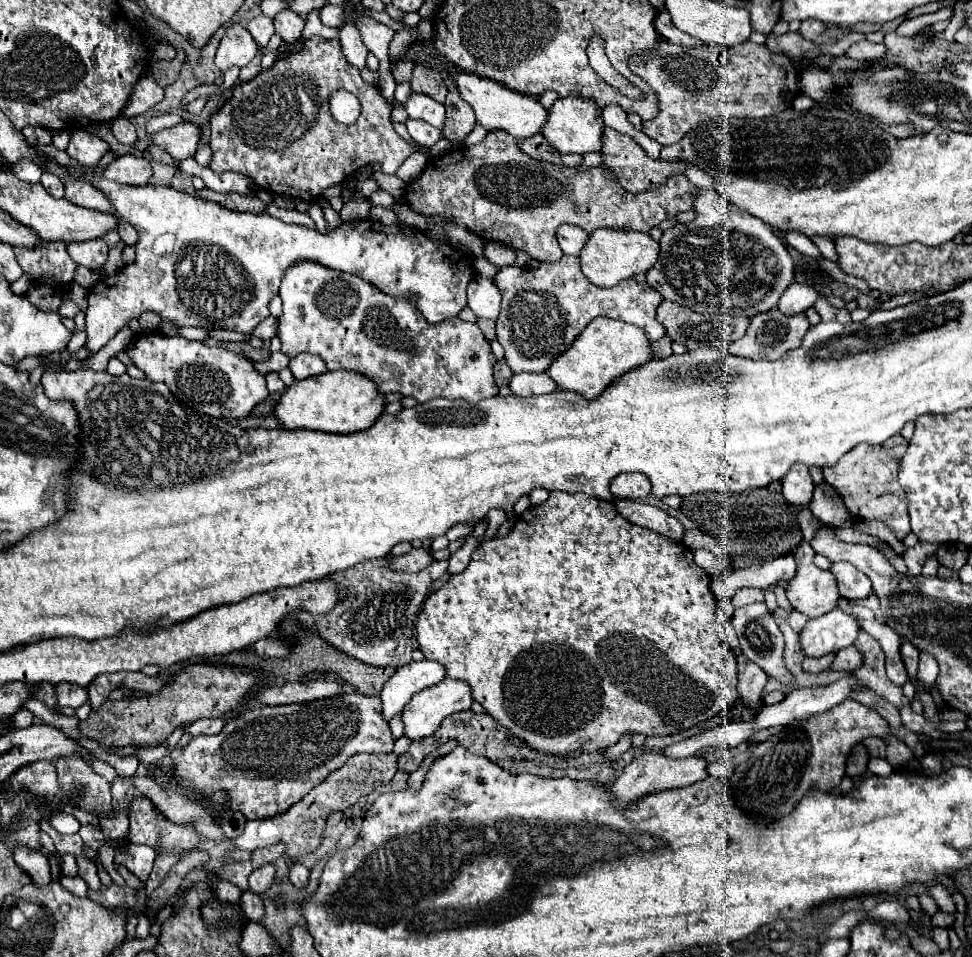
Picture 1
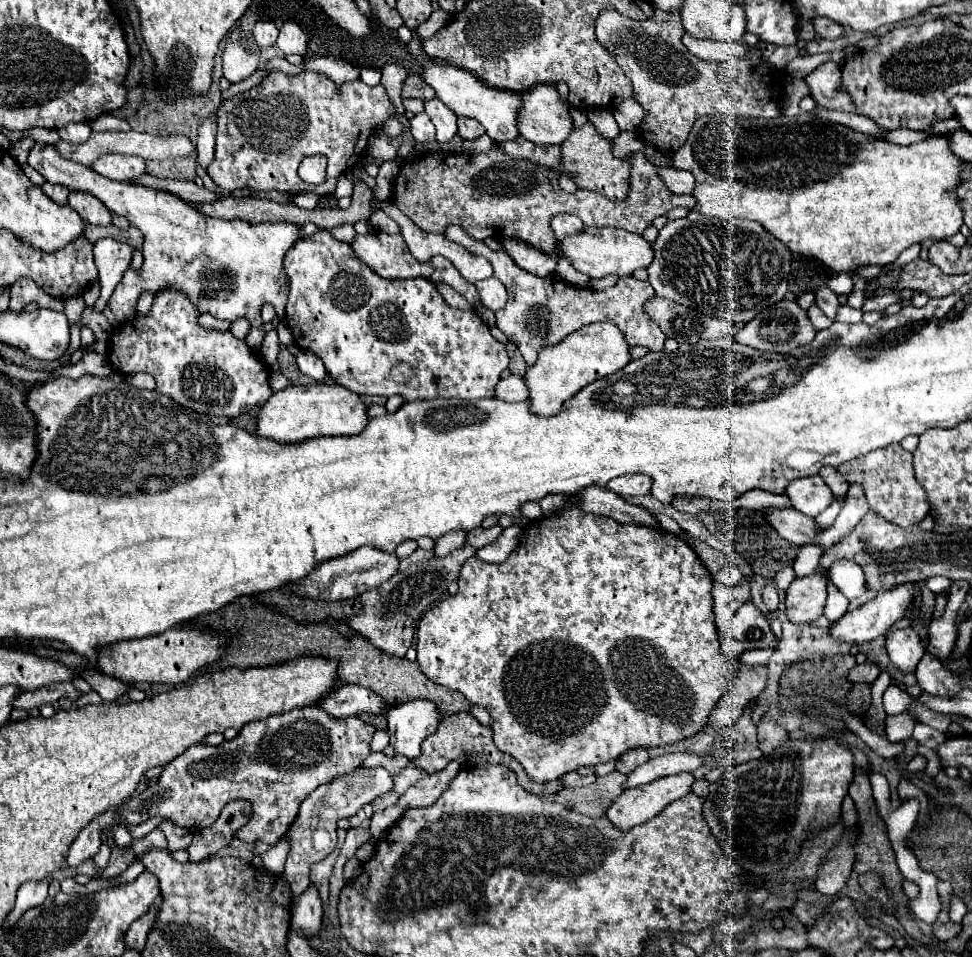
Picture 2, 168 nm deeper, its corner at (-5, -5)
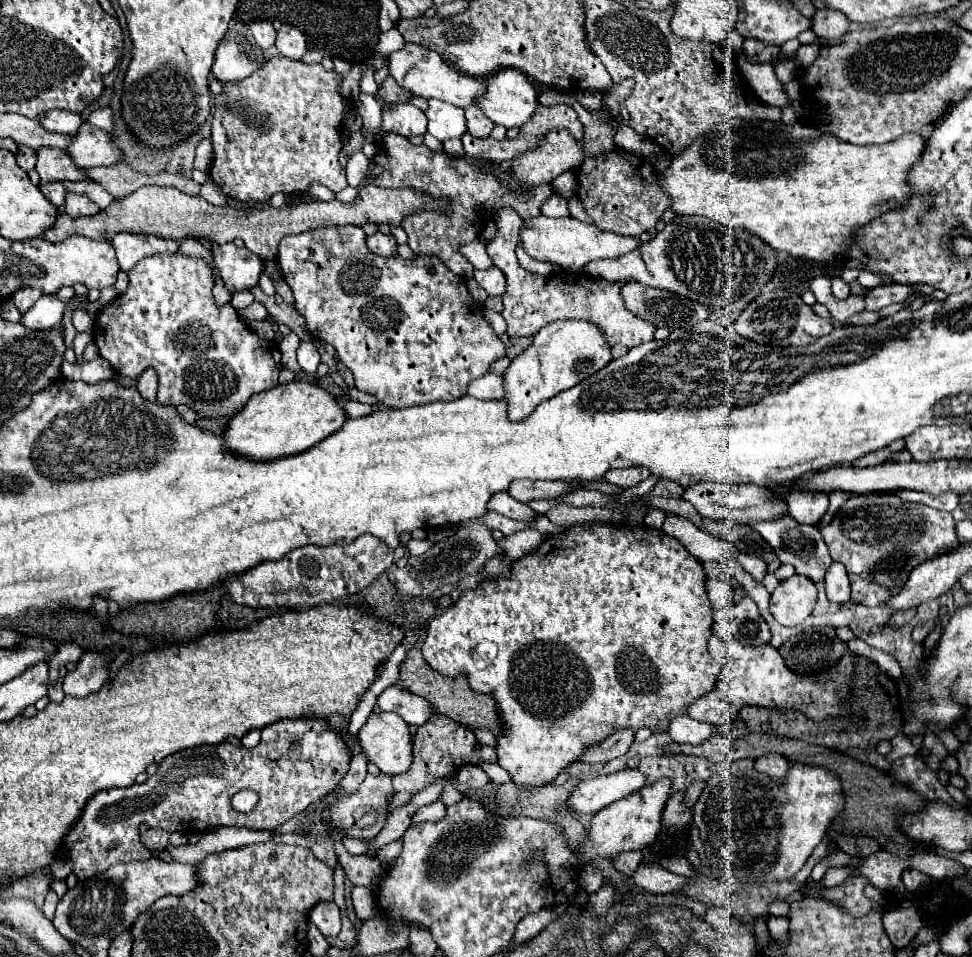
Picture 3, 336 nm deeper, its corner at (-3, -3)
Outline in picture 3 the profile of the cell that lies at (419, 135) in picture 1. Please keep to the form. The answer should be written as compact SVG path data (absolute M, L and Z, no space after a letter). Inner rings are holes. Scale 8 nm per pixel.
M398 103L394 105L392 111L388 111L388 105L384 109L384 131L388 133L398 133L404 137L410 135L424 135L426 133L426 115L410 105L410 103Z

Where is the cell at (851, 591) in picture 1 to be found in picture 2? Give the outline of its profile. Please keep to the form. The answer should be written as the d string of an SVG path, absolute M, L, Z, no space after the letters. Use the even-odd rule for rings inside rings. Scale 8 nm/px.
M834 561L832 567L828 569L828 577L830 581L842 591L844 597L852 599L852 597L858 597L862 595L866 589L864 589L864 573L862 573L862 567L854 561Z

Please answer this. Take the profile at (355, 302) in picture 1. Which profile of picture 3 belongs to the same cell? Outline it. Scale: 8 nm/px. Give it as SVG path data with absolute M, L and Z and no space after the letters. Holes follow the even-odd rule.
M356 225L322 227L322 229L306 231L306 233L300 233L300 235L288 235L288 237L284 237L280 241L278 265L282 269L284 281L290 285L290 289L294 293L296 311L300 315L304 315L304 319L306 319L306 327L308 327L310 335L314 339L324 341L324 343L328 343L328 345L332 345L336 349L338 361L352 371L358 391L374 395L380 403L384 403L388 407L412 407L412 405L420 405L420 403L460 399L460 397L464 397L464 387L468 387L468 383L472 383L472 379L478 379L480 375L490 373L490 365L494 361L506 357L506 345L502 343L502 339L492 331L492 327L484 319L484 315L482 315L484 307L472 299L472 295L468 293L466 283L464 283L462 277L458 277L452 271L448 271L448 267L444 267L440 263L440 259L436 259L436 257L418 255L416 259L406 261L402 257L388 257L386 259L386 257L374 255L366 247L366 235L364 235L362 227L356 227Z

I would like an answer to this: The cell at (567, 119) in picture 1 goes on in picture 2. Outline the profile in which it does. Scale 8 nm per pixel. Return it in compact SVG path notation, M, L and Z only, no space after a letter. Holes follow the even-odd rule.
M540 83L520 95L522 107L518 111L518 133L536 145L560 145L574 129L568 115L570 107L560 99L558 91Z

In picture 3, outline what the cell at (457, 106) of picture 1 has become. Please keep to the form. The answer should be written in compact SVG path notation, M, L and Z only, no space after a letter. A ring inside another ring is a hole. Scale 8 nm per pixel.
M474 105L466 107L464 109L464 117L466 117L466 127L468 127L468 133L474 135L474 137L488 137L494 123Z

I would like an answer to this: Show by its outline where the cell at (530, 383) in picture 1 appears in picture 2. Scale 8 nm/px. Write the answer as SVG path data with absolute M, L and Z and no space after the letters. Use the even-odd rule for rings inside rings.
M510 375L506 379L500 379L494 387L494 397L502 401L526 401L526 385L522 377Z

